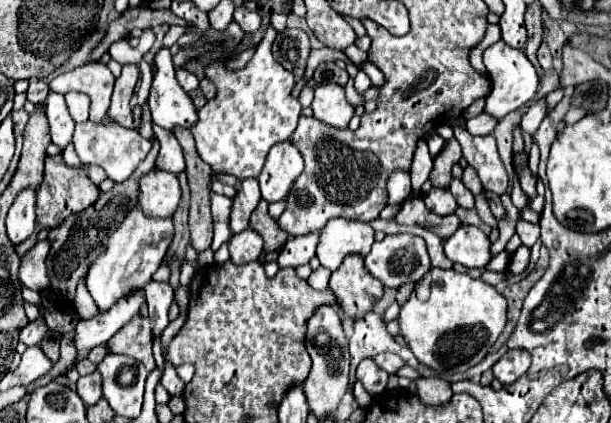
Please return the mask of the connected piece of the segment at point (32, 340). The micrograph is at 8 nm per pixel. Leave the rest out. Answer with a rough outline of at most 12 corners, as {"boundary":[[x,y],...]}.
{"boundary":[[43,317],[21,329],[21,341],[29,347],[39,345],[47,335]]}

